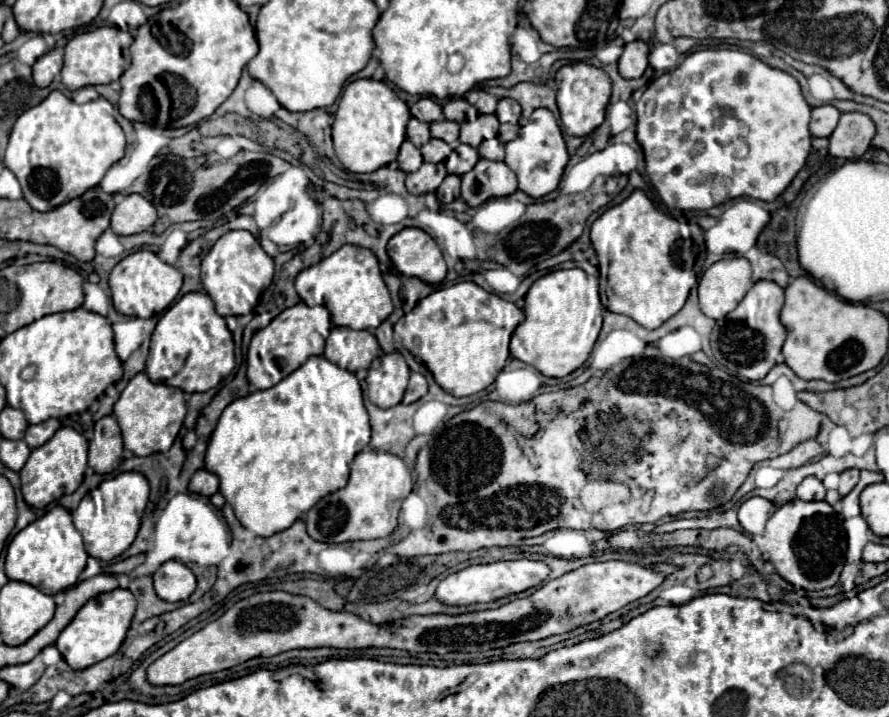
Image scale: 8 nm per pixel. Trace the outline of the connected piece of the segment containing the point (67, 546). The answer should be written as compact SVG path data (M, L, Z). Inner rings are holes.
M53 506L11 540L11 544L7 546L5 574L9 576L9 580L27 582L45 594L57 594L59 590L65 590L79 580L87 558L89 554L85 552L79 530L71 522L69 510L65 510L63 506Z

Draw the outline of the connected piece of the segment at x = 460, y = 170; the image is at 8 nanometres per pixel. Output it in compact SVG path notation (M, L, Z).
M459 144L453 154L445 160L445 166L447 166L447 172L449 174L457 174L457 176L463 176L465 172L469 172L479 160L479 154L475 148L467 146L467 144Z

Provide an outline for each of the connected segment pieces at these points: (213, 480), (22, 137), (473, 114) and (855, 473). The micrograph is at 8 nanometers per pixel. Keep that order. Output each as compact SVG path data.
M201 468L193 474L191 482L189 482L189 492L193 494L201 494L201 496L213 496L215 492L219 492L219 476Z
M53 90L41 104L17 118L5 150L5 166L17 176L23 198L33 210L47 212L85 194L103 180L111 164L123 158L125 134L111 112L113 106L105 98L75 104Z
M453 98L443 106L443 114L447 120L455 120L455 122L475 121L479 112L465 98Z
M851 468L851 470L845 470L843 474L841 474L841 484L839 484L839 494L841 496L847 496L851 490L853 490L853 486L857 484L857 480L859 480L859 470L857 468Z

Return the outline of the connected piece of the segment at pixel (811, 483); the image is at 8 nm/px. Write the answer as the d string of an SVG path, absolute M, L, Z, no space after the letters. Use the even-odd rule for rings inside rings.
M807 476L799 486L797 486L797 498L801 500L825 500L825 486L819 478Z

